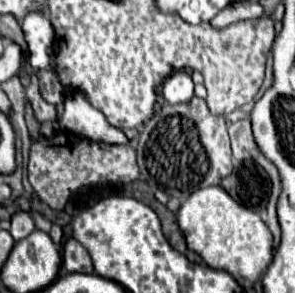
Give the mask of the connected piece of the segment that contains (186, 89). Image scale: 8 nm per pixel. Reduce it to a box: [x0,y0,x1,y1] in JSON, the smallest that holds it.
[162,72,194,104]

